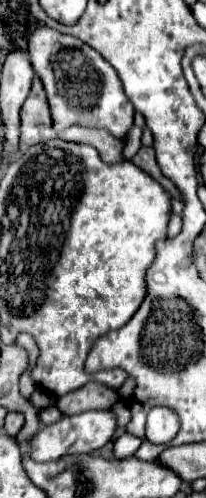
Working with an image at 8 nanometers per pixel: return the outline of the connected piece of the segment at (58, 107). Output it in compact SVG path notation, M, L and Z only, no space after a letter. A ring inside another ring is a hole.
M42 25L28 39L28 55L34 73L44 83L52 111L52 127L56 127L56 131L76 123L84 127L102 127L114 137L124 139L134 121L134 107L124 95L116 71L92 47L72 35Z

